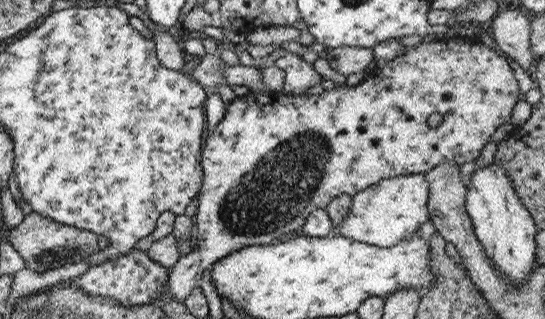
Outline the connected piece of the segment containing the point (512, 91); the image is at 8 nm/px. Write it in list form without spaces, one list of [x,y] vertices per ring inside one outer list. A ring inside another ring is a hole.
[[[459,36],[450,39],[437,39],[434,43],[420,43],[411,49],[402,49],[396,57],[380,61],[378,66],[376,64],[376,67],[370,72],[366,72],[366,75],[358,83],[323,90],[324,92],[309,97],[304,94],[282,94],[280,91],[250,91],[244,96],[236,97],[228,106],[222,106],[226,112],[224,112],[216,128],[205,137],[204,146],[199,153],[203,174],[198,195],[194,200],[197,207],[197,214],[192,217],[194,245],[190,253],[180,255],[173,268],[168,270],[166,285],[171,298],[184,302],[192,289],[199,286],[202,272],[208,270],[215,261],[226,257],[228,253],[251,245],[272,244],[276,241],[276,237],[290,233],[290,231],[298,231],[308,214],[315,209],[325,209],[332,197],[340,194],[352,197],[384,178],[404,174],[424,174],[441,161],[453,161],[454,164],[460,166],[466,161],[476,159],[484,144],[490,140],[490,135],[496,131],[496,127],[508,123],[512,107],[518,101],[519,93],[518,84],[512,76],[512,69],[504,58],[501,58],[493,49],[486,47],[479,41]],[[432,113],[439,113],[442,116],[441,123],[434,128],[426,124],[426,117]]]

